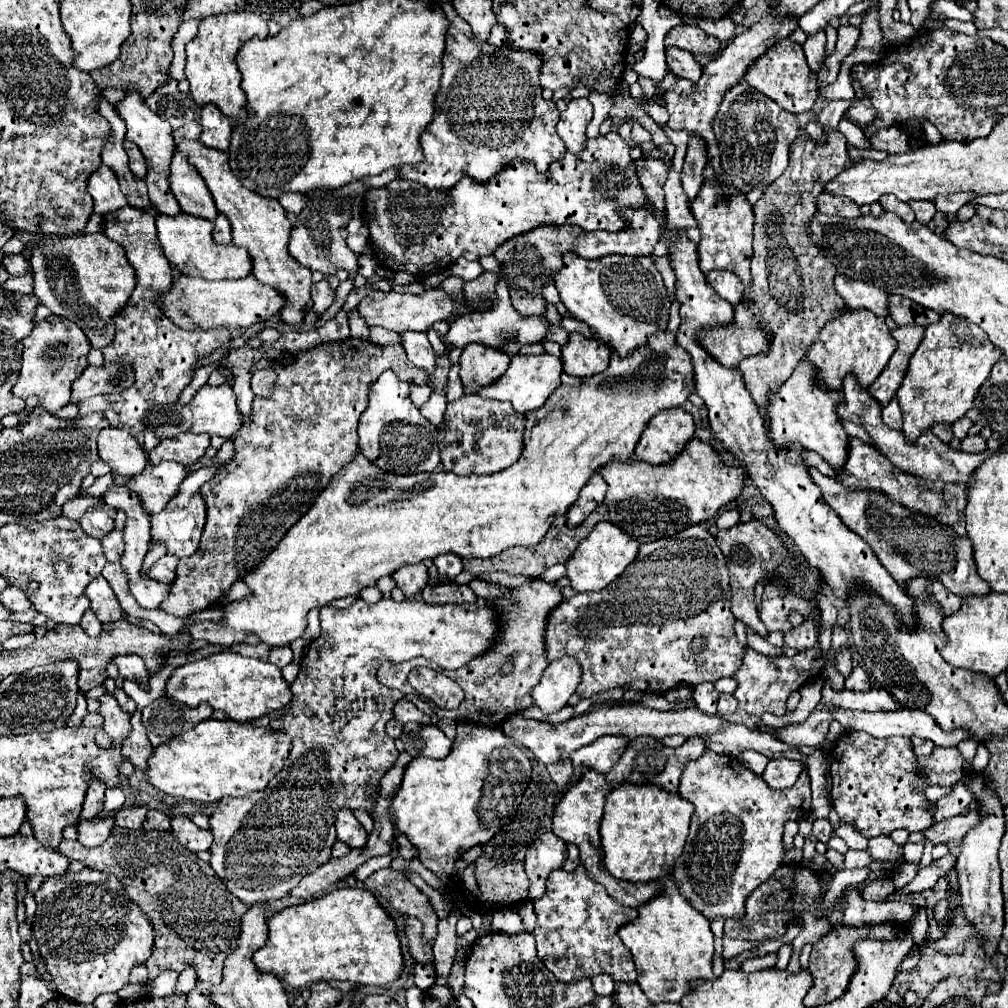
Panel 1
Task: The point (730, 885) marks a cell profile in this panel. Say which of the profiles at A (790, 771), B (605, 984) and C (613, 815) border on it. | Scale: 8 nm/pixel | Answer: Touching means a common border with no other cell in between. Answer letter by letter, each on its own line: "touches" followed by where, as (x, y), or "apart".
A: touches (785, 787)
B: apart
C: touches (688, 830)

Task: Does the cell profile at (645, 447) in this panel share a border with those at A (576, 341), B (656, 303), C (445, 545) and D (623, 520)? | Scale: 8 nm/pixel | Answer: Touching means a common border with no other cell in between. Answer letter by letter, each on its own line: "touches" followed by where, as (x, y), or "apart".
A: apart
B: apart
C: touches (648, 422)
D: touches (667, 461)

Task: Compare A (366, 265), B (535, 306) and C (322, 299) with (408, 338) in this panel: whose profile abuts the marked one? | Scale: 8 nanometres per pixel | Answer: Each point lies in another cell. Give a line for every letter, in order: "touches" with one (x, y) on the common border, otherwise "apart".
A: apart
B: apart
C: apart

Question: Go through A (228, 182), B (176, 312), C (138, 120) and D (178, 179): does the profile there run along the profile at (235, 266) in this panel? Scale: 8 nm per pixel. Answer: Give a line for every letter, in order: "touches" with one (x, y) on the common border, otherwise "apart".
A: touches (248, 253)
B: touches (211, 279)
C: touches (169, 215)
D: touches (196, 216)

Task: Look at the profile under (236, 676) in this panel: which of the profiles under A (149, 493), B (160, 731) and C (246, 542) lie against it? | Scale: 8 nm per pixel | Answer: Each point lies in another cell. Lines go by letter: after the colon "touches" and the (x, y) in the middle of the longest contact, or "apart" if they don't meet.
A: apart
B: touches (189, 705)
C: apart

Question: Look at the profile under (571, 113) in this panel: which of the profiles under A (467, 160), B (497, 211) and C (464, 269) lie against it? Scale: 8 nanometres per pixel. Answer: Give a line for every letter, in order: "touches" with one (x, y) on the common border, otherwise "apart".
A: touches (558, 134)
B: touches (579, 151)
C: apart

